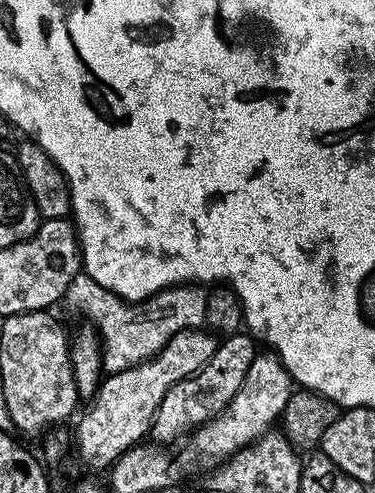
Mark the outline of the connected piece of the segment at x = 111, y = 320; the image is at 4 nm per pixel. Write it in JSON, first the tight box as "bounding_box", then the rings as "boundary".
{"bounding_box":[66,271,208,374],"boundary":[[[81,271],[68,285],[66,302],[76,313],[85,313],[89,317],[102,342],[102,369],[105,374],[121,373],[149,361],[154,354],[160,353],[174,335],[178,335],[183,329],[199,329],[204,325],[206,319],[208,294],[199,284],[189,283],[186,285],[174,285],[170,289],[164,289],[153,297],[147,297],[144,301],[129,303],[123,301],[118,295],[106,291],[102,283],[94,283],[90,275]]]}

